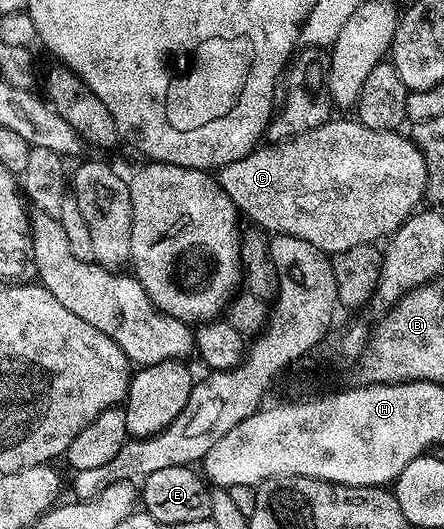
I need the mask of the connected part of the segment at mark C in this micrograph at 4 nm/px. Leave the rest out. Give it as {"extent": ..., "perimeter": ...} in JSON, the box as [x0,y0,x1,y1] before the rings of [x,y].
{"extent":[218,119,428,255],"perimeter":[[[330,119],[326,123],[322,123],[322,127],[314,127],[310,131],[298,134],[297,137],[288,137],[285,141],[261,144],[253,149],[252,152],[247,153],[246,156],[229,160],[218,173],[220,184],[228,190],[229,195],[236,202],[237,210],[240,210],[246,217],[248,215],[253,223],[256,224],[253,226],[259,227],[272,235],[286,233],[300,239],[306,239],[310,243],[314,243],[323,253],[329,255],[348,251],[350,247],[370,245],[379,242],[379,237],[385,236],[384,238],[387,238],[395,233],[400,228],[400,224],[417,212],[419,205],[416,204],[422,199],[425,200],[428,187],[428,172],[426,171],[426,163],[424,162],[422,151],[417,147],[415,141],[409,139],[405,134],[404,138],[403,132],[390,129],[386,131],[371,129],[366,127],[359,119],[351,119],[352,121],[336,120]]]}

